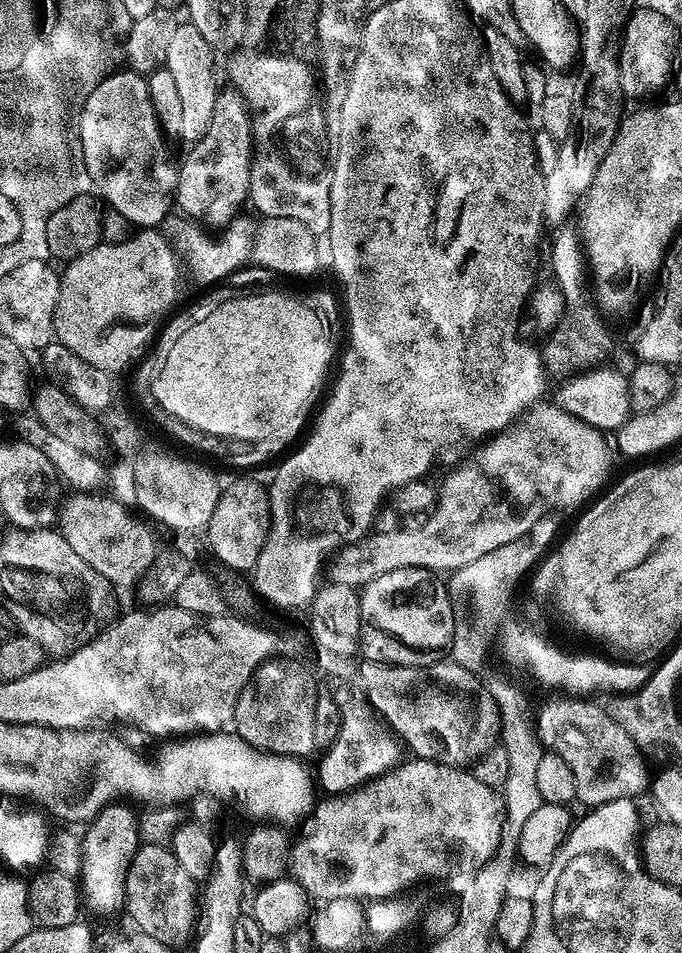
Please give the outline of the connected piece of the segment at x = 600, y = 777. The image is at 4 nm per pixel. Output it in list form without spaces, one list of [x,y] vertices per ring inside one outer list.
[[[560,698],[552,700],[541,710],[538,720],[541,725],[552,724],[551,743],[556,745],[558,754],[562,754],[562,762],[566,762],[566,778],[568,779],[568,792],[573,797],[585,800],[592,806],[600,806],[607,796],[616,800],[644,800],[652,792],[652,783],[656,776],[652,768],[643,760],[641,749],[637,748],[635,740],[627,736],[620,728],[612,725],[610,714],[606,714],[599,703],[591,704],[588,698]]]

